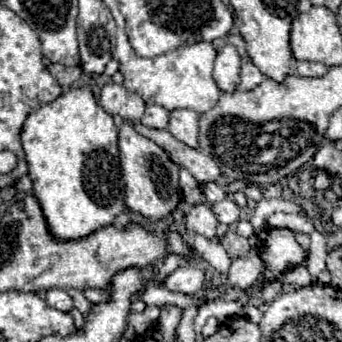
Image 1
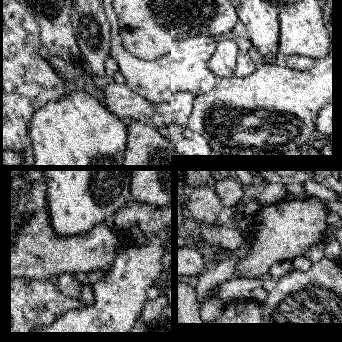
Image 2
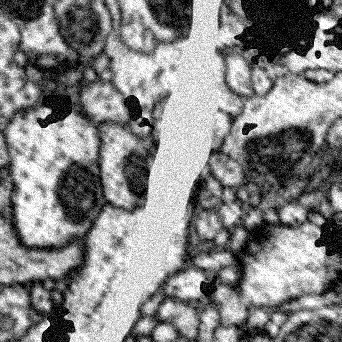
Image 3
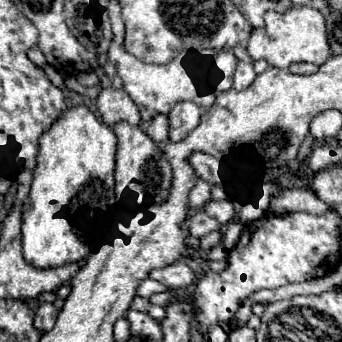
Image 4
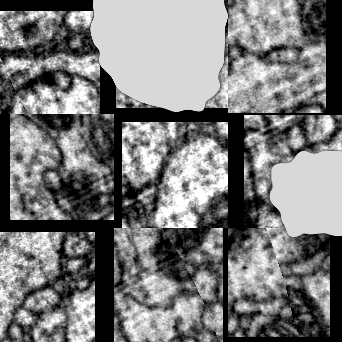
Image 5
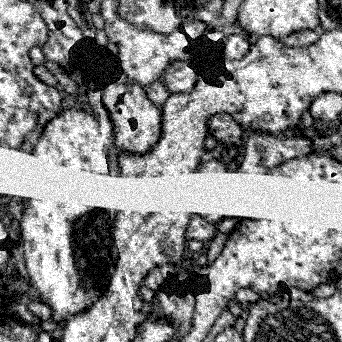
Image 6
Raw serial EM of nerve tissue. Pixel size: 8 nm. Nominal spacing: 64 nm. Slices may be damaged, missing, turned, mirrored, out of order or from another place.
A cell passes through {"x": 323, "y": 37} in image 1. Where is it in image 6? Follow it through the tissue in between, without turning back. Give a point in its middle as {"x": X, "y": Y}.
{"x": 280, "y": 0}

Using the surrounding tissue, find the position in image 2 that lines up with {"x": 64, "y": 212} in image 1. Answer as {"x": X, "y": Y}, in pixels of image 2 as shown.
{"x": 72, "y": 204}

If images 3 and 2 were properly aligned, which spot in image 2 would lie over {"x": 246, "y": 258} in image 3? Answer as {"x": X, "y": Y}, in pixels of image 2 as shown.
{"x": 242, "y": 234}

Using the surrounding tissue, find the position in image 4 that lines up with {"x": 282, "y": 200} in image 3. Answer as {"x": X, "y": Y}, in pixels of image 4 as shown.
{"x": 274, "y": 194}

